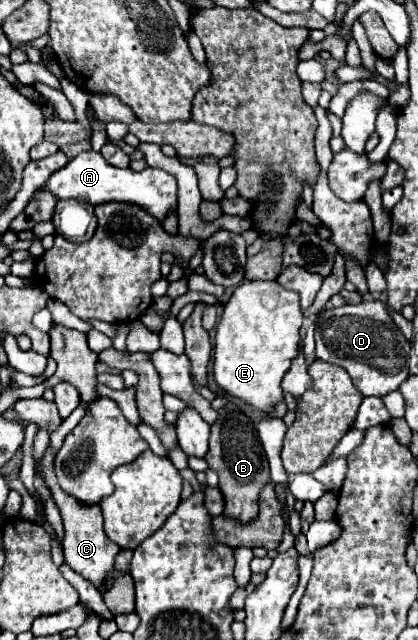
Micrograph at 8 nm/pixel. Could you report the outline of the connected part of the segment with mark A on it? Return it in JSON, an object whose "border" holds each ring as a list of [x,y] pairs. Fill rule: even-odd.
{"border":[[[86,151],[74,157],[64,169],[56,171],[42,189],[48,189],[60,199],[78,199],[90,205],[100,205],[110,201],[130,203],[144,209],[160,223],[166,219],[170,211],[178,209],[178,185],[172,173],[166,173],[162,169],[152,169],[152,167],[146,167],[144,171],[118,169],[106,163],[106,159],[96,151]]]}

